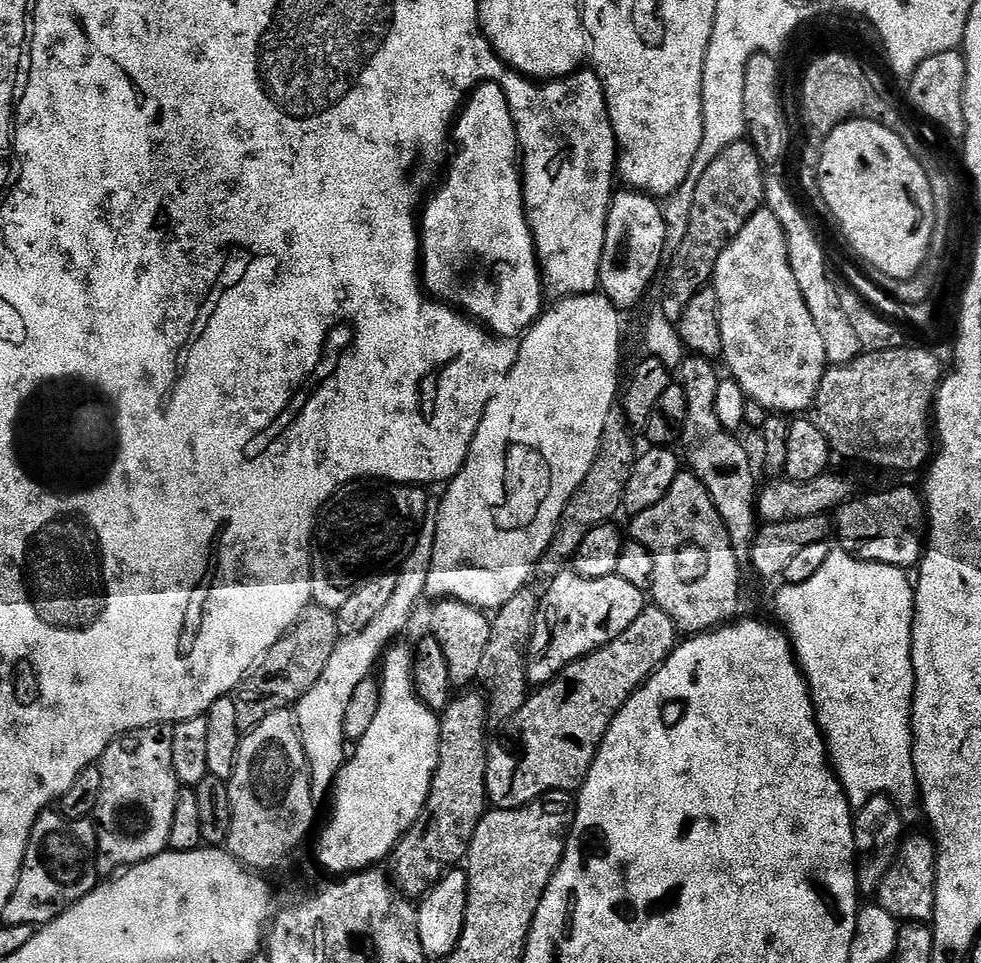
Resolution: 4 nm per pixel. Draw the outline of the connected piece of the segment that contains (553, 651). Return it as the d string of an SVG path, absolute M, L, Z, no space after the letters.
M562 570L551 577L544 596L539 597L536 627L528 649L528 682L532 686L549 684L566 666L614 642L646 606L645 589L615 574L602 578L582 578L575 570Z

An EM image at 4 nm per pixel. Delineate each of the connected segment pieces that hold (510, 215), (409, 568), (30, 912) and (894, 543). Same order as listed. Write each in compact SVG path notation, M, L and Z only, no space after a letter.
M489 82L479 84L476 89L468 95L464 102L464 107L460 109L454 121L454 140L460 145L456 148L456 153L452 156L452 165L448 168L448 173L444 176L444 181L440 184L440 189L428 200L428 205L423 205L422 215L418 220L418 235L420 238L420 258L419 267L422 269L422 284L425 289L437 301L443 302L461 313L467 314L473 321L479 322L493 336L501 338L520 338L524 333L540 319L545 311L544 296L546 288L542 283L542 273L540 261L536 255L536 239L532 237L532 225L528 223L528 214L524 210L524 181L522 179L522 168L518 163L521 155L520 139L516 133L516 122L512 117L512 111L508 109L508 99L501 90L499 84Z
M425 523L419 542L395 573L394 595L387 600L386 606L382 606L382 610L378 610L378 614L374 614L370 626L365 626L363 630L358 630L358 634L345 636L336 643L334 654L330 654L330 662L326 662L326 670L322 670L322 678L318 678L318 682L314 682L308 693L294 705L296 729L300 732L300 741L308 759L307 773L315 801L320 802L325 795L325 798L329 795L335 785L336 775L346 763L344 719L346 706L350 706L350 698L354 698L354 690L358 690L360 683L373 675L372 667L375 664L377 667L386 645L403 637L400 635L407 630L420 600L425 599L426 578L430 574L435 541L435 523Z
M45 810L32 827L18 886L2 910L3 923L43 926L61 916L71 904L95 890L96 860L96 826L91 819L67 820L59 811Z
M892 488L889 492L858 496L835 509L834 536L840 539L839 547L859 560L915 569L926 547L926 509L921 493L912 488Z

